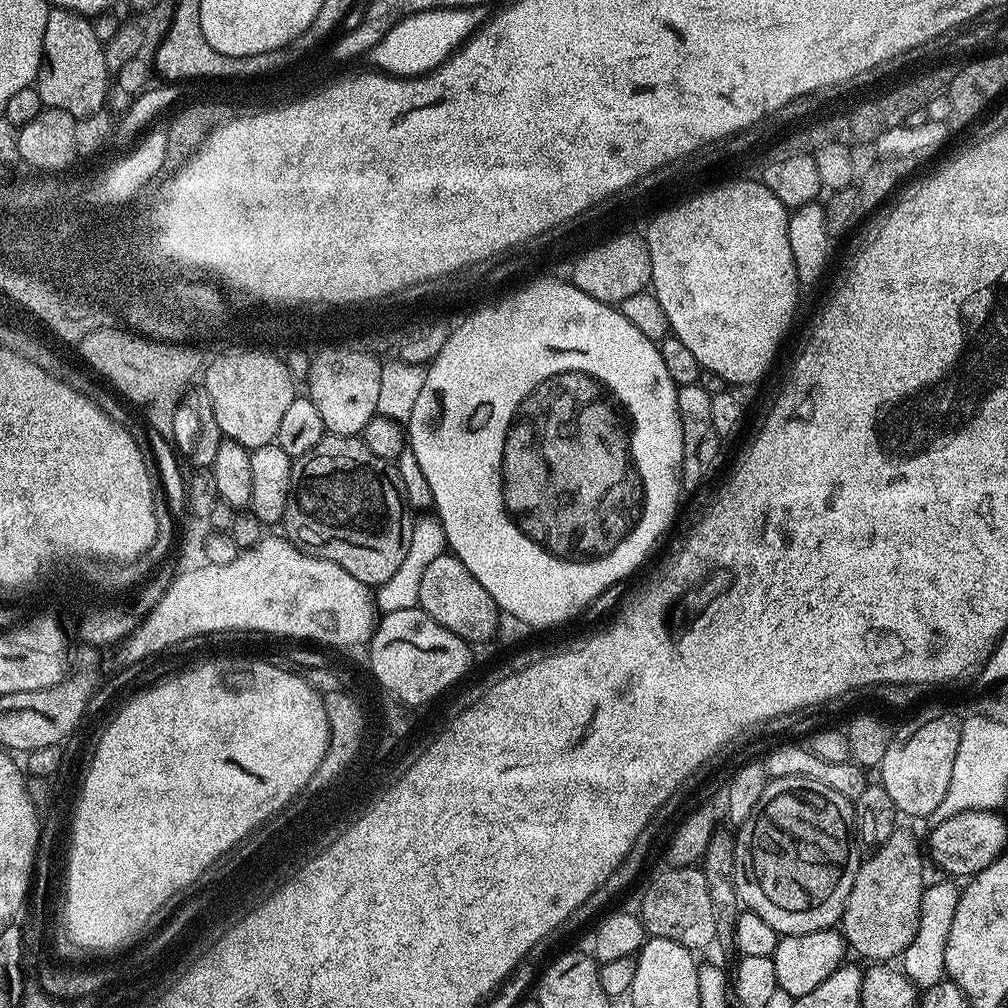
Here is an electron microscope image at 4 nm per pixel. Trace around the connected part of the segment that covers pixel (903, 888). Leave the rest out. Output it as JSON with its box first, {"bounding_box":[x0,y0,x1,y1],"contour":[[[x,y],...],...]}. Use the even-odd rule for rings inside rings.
{"bounding_box":[842,830,926,962],"contour":[[[903,830],[892,833],[885,844],[879,845],[872,857],[865,859],[854,878],[854,886],[850,886],[850,894],[846,898],[844,915],[842,917],[842,935],[845,945],[852,948],[860,956],[865,956],[868,962],[892,962],[903,957],[906,946],[914,942],[914,934],[918,930],[918,914],[920,899],[926,887],[925,881],[916,877],[916,844],[912,836]]]}

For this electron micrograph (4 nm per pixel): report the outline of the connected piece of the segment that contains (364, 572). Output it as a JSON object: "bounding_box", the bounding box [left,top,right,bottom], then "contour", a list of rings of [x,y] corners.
{"bounding_box":[282,434,414,586],"contour":[[[325,434],[305,456],[293,459],[282,521],[283,535],[320,559],[342,566],[342,570],[358,578],[358,582],[379,586],[398,571],[402,558],[406,558],[406,550],[410,550],[413,523],[414,512],[408,506],[399,467],[391,460],[378,458],[378,454],[370,454],[360,436]]]}

